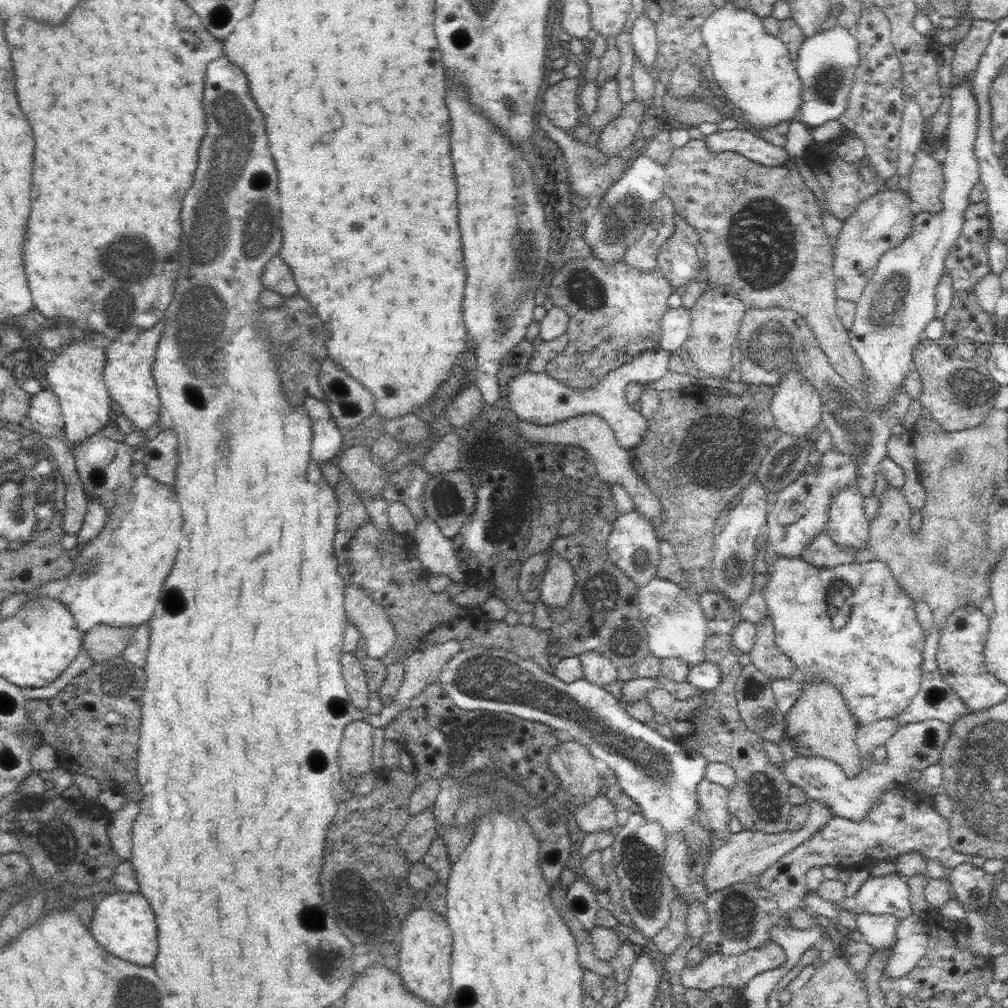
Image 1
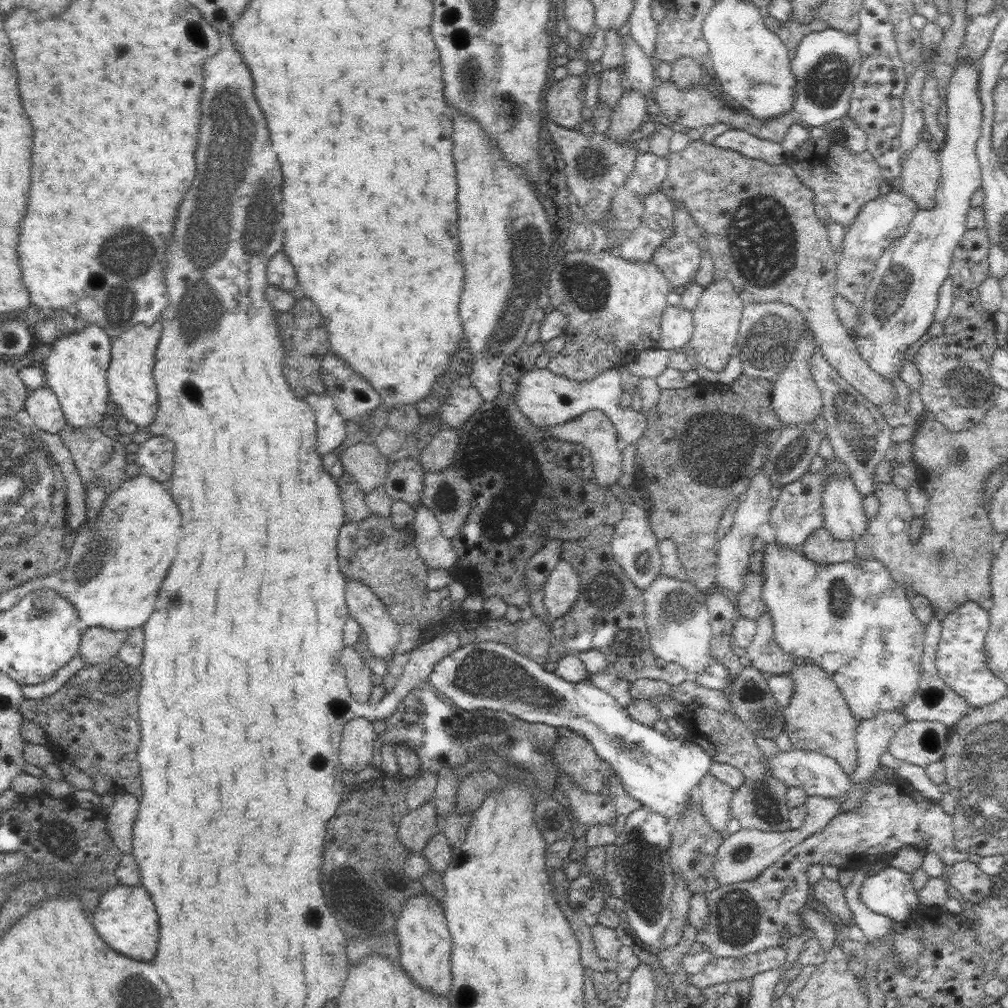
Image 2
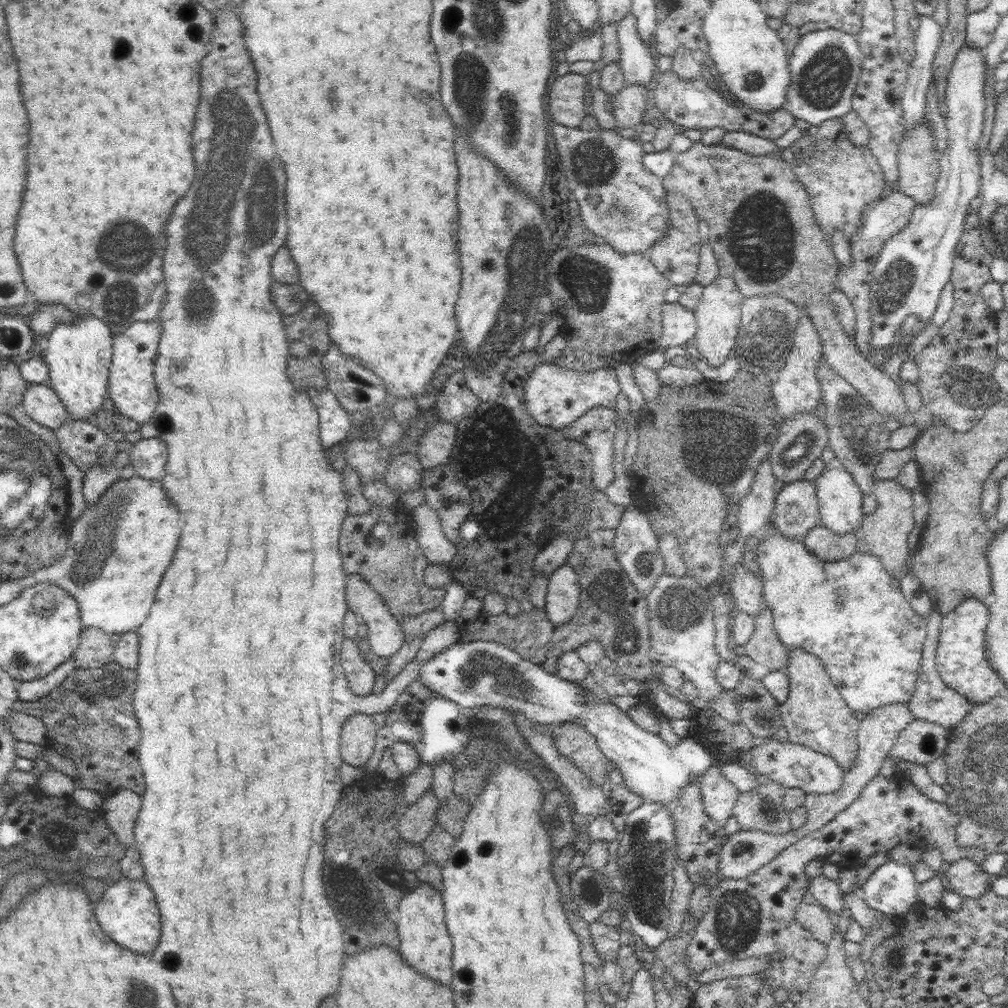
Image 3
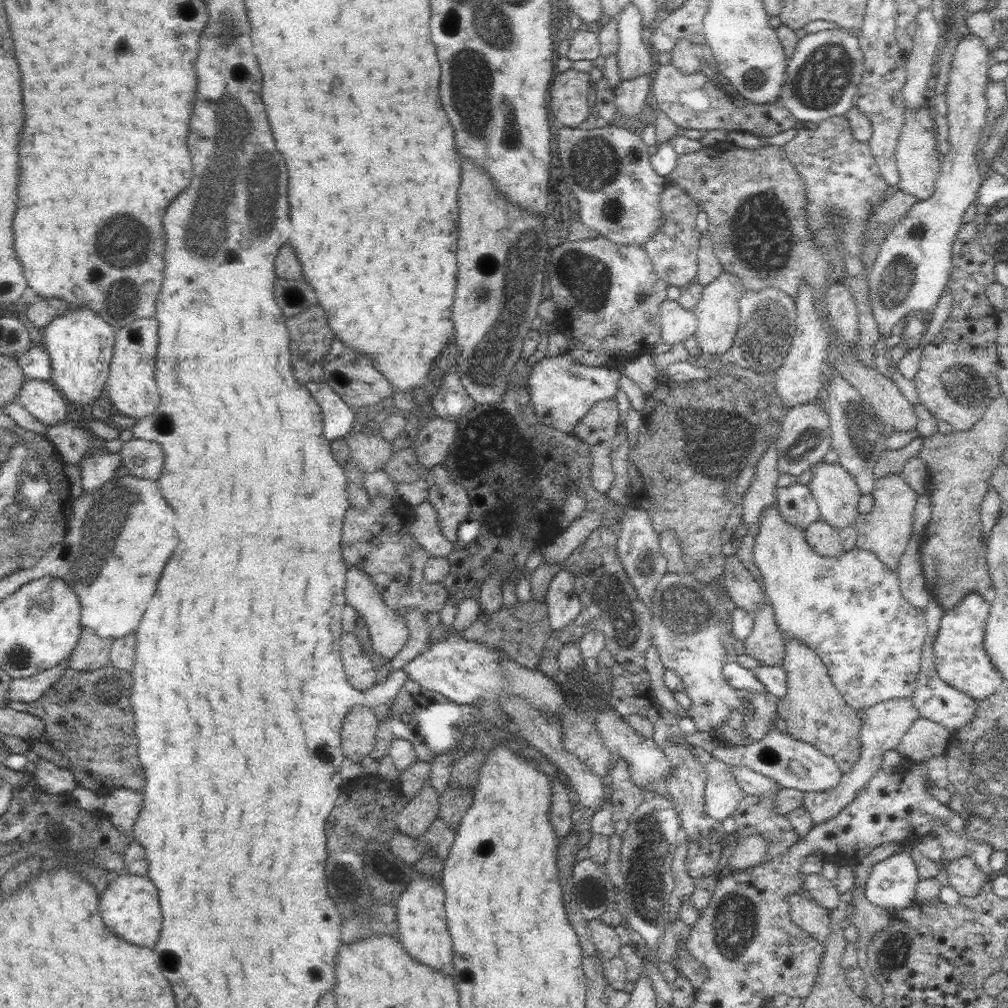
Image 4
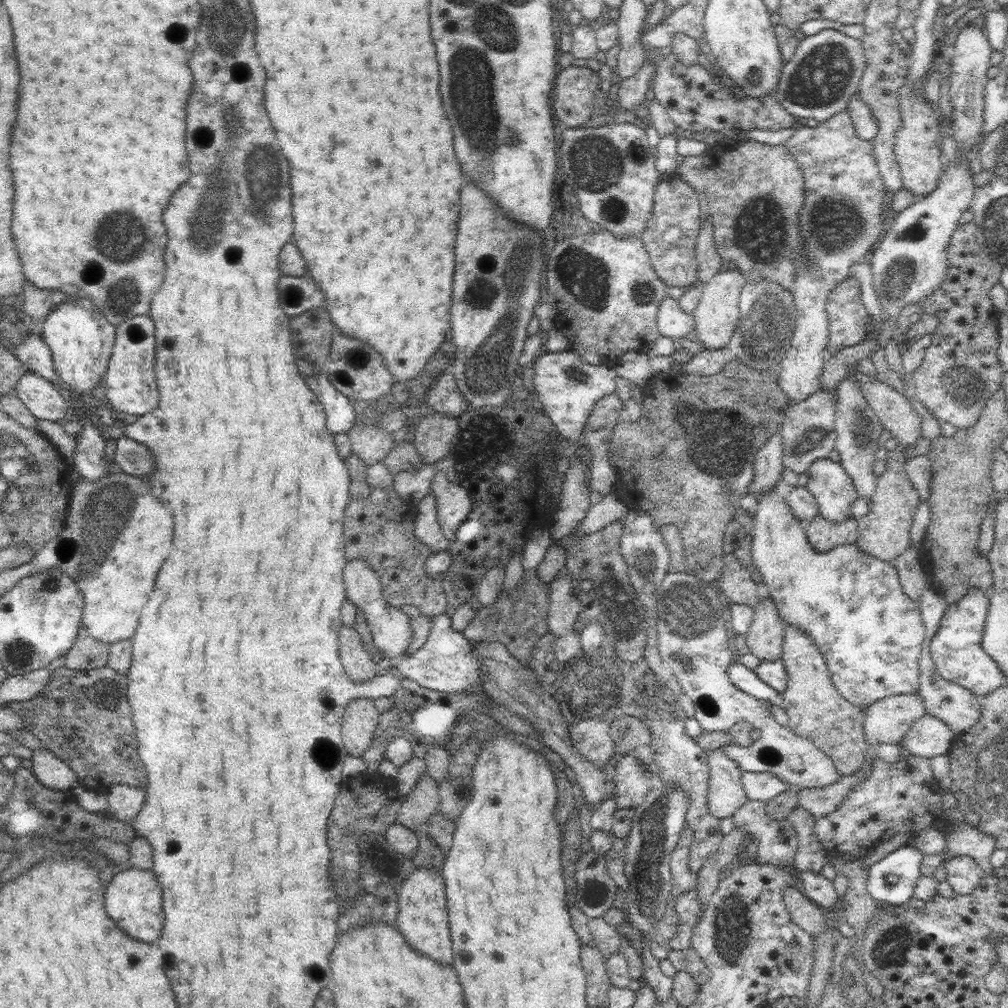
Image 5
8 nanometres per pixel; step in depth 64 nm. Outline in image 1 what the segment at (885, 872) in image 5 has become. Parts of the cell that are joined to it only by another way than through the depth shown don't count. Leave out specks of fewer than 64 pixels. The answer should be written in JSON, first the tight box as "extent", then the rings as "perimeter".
{"extent":[841,876,911,920],"perimeter":[[[869,876],[853,898],[843,898],[841,908],[847,912],[867,912],[869,916],[895,916],[905,920],[911,916],[909,886],[903,876]]]}

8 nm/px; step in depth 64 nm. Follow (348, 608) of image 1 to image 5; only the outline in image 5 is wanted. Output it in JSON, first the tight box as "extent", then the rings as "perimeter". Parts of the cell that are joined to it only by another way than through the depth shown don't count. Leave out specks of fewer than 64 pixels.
{"extent":[343,558,411,662],"perimeter":[[[361,558],[349,560],[343,568],[343,584],[345,584],[347,600],[355,608],[359,608],[363,612],[363,616],[367,618],[367,628],[371,632],[373,644],[379,650],[379,654],[383,654],[383,658],[387,658],[391,662],[399,662],[411,644],[411,620],[401,612],[401,608],[393,608],[385,602],[385,598],[381,594],[381,580],[379,580],[377,572],[371,570],[371,566]]]}

